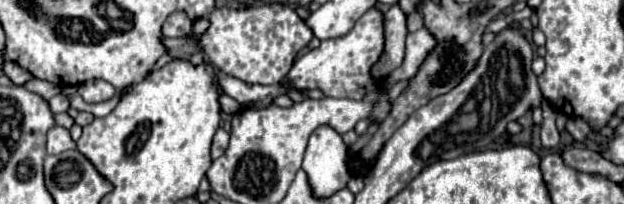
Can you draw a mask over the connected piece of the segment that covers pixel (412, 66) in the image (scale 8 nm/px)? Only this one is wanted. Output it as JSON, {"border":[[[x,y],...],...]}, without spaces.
{"border":[[[423,27],[415,32],[409,32],[405,44],[402,66],[390,74],[388,88],[392,88],[398,80],[406,80],[418,72],[427,55],[436,48],[436,38],[432,32]]]}

